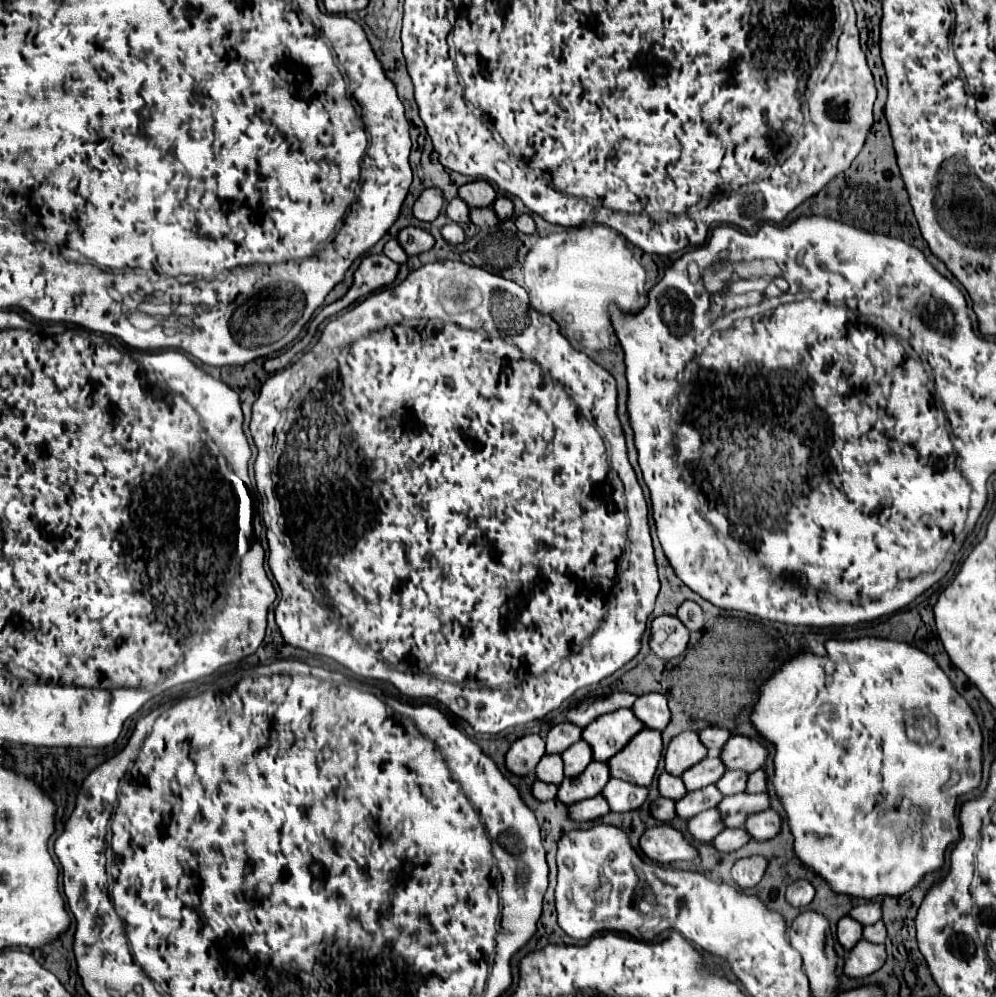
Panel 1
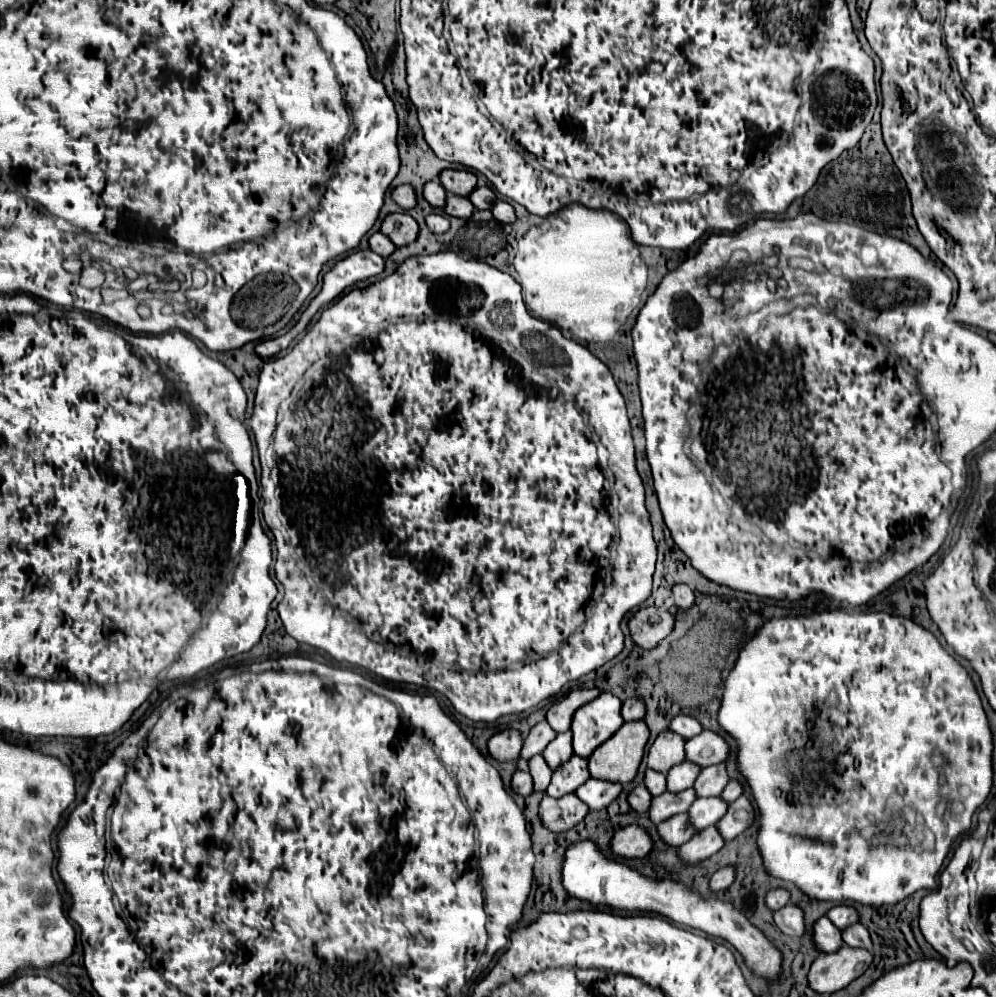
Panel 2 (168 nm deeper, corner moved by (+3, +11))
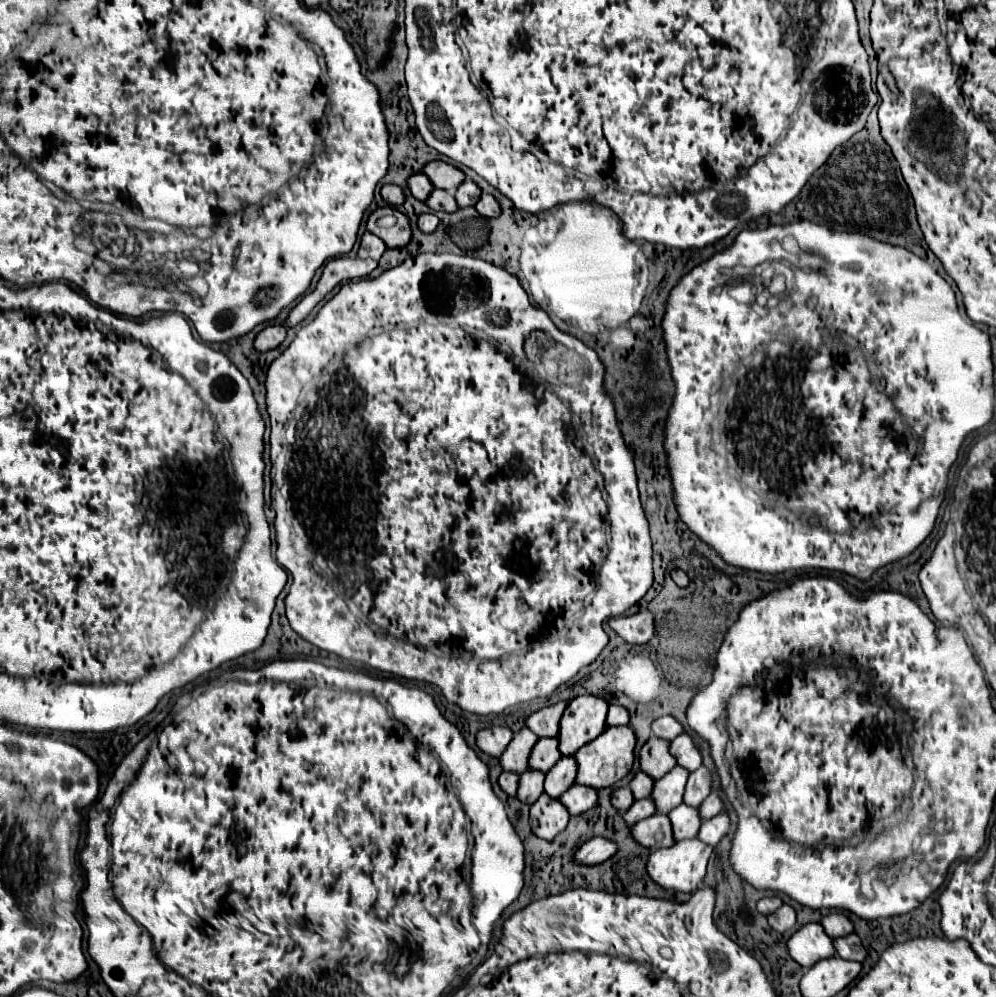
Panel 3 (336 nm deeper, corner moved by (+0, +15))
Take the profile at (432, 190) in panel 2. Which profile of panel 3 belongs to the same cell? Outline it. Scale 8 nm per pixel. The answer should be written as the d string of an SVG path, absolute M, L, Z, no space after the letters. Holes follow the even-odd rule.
M417 172L417 174L409 176L407 186L409 186L411 194L413 194L417 200L425 200L425 198L429 196L429 192L433 190L433 184L429 182L429 178L427 178L423 172Z

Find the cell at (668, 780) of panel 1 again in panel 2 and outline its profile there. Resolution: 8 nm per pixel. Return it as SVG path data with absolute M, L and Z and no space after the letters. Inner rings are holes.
M646 770L646 778L644 778L646 788L650 790L652 796L660 796L666 790L666 776L662 772L654 772L654 770Z

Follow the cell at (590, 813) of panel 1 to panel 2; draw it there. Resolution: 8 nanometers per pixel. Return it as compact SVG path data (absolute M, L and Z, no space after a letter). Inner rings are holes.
M574 792L566 794L562 798L546 796L540 802L540 818L542 818L544 826L552 832L570 830L588 812L590 812L590 808L586 808L586 804L582 804L582 800L578 800L578 796L574 796Z

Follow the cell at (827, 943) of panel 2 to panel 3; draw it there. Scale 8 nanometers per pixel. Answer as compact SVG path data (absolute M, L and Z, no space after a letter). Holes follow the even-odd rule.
M805 924L787 940L787 952L801 968L811 968L819 960L835 954L831 938L823 932L821 924Z

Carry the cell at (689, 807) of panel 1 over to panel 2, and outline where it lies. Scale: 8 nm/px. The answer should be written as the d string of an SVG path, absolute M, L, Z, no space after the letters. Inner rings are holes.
M688 788L688 790L682 790L682 792L664 792L656 798L652 798L652 806L648 810L650 818L660 824L662 820L668 820L670 816L676 816L676 814L682 814L682 812L688 812L690 804L696 800L694 796L694 788Z

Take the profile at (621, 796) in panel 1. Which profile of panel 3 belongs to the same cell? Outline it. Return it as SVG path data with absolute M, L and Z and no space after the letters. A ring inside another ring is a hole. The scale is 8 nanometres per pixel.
M575 784L569 790L565 790L559 798L571 816L579 816L597 804L597 790Z

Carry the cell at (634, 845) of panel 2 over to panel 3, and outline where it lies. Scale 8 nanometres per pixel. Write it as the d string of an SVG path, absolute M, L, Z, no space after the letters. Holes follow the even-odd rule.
M591 838L579 846L579 850L575 852L575 862L583 864L583 866L593 866L593 864L605 862L615 852L617 852L617 846L611 840Z

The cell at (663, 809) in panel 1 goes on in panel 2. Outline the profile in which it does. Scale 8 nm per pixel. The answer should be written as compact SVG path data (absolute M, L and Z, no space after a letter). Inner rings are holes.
M636 786L628 796L628 802L636 812L648 812L650 800L652 800L652 796L650 796L650 792L646 792L646 786Z

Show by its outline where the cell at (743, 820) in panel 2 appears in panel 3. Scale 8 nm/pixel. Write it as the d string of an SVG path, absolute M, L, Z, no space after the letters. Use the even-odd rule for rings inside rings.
M717 814L709 820L703 820L697 840L701 840L703 844L709 844L709 846L715 846L727 834L727 830L729 830L729 818L725 814Z

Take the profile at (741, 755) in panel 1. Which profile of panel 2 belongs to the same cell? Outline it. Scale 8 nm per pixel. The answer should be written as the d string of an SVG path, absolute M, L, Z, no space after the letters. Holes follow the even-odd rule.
M704 730L686 742L686 760L696 762L700 766L726 762L730 754L732 748L728 746L728 742L712 730Z

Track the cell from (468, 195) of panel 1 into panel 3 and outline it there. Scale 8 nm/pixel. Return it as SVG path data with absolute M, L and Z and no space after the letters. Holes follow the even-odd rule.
M441 160L427 162L421 172L435 184L435 188L443 188L443 190L447 190L451 194L465 180L465 174L459 168L447 164L447 162L441 162Z

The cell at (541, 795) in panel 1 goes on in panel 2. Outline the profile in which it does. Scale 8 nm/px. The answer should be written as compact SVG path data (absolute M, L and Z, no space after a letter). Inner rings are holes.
M516 770L516 774L512 776L512 790L520 796L528 796L534 792L534 782L532 776L528 772L520 772Z

